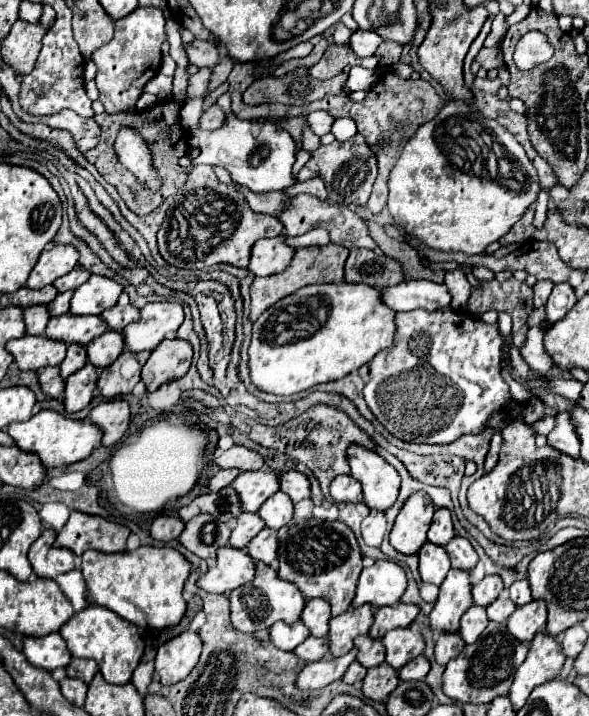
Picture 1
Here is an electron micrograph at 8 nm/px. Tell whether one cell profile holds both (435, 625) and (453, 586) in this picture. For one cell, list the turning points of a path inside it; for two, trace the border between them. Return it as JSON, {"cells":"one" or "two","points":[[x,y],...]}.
{"cells":"one","points":[[445,609]]}

